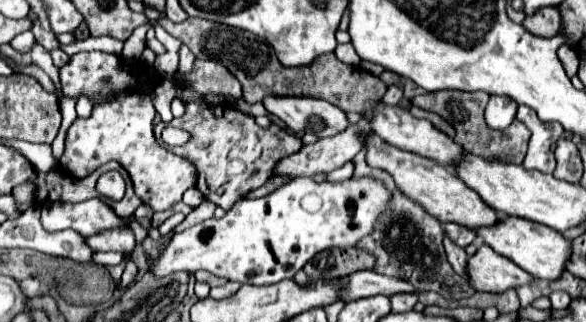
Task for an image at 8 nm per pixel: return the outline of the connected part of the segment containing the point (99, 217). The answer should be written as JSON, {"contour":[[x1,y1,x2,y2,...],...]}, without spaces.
{"contour":[[99,197,73,205,45,203,41,207,41,223,47,231,73,229,83,237,125,225,125,221]]}

